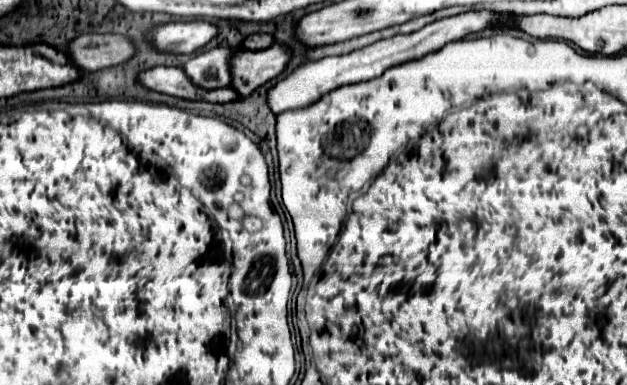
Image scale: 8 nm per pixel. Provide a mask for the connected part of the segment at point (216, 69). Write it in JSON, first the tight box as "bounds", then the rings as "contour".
{"bounds":[184,48,240,90],"contour":[[[240,48],[206,50],[206,52],[190,58],[184,64],[184,70],[192,78],[192,82],[196,82],[196,86],[202,86],[204,90],[230,86],[230,82],[232,82],[230,60],[236,50],[240,50]]]}

